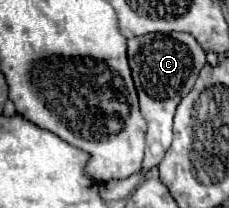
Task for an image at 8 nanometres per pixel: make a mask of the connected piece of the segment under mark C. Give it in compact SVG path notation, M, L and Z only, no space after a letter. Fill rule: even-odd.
M150 33L142 37L128 39L128 61L132 67L132 77L140 97L140 113L148 123L146 133L146 157L142 163L144 175L156 167L172 143L172 117L182 99L182 91L192 89L200 69L206 65L206 51L190 33Z

